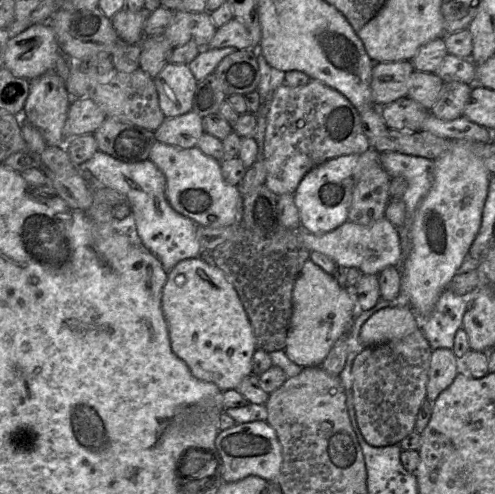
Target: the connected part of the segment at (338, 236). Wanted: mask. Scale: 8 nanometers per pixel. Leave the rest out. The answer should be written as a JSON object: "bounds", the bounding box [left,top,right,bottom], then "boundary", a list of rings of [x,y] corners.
{"bounds":[287,217,402,275],"boundary":[[[385,217],[371,226],[347,220],[323,235],[312,234],[299,226],[288,232],[287,247],[304,248],[310,252],[318,251],[330,257],[336,264],[346,268],[358,268],[364,275],[379,275],[388,266],[400,266],[401,271],[402,249],[399,232]]]}

